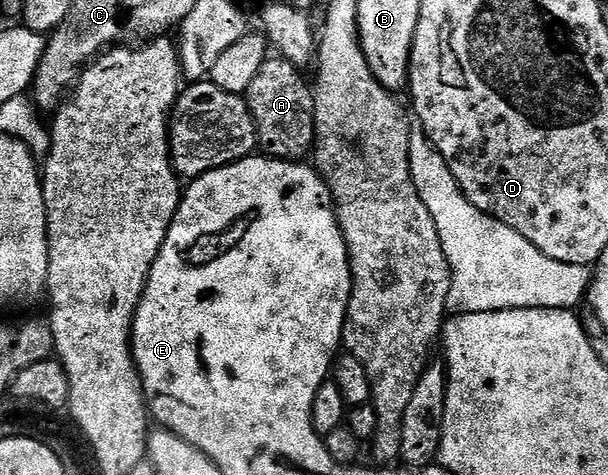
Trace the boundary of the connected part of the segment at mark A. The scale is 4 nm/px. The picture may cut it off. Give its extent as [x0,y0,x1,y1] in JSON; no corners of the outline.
[246,58,316,158]

